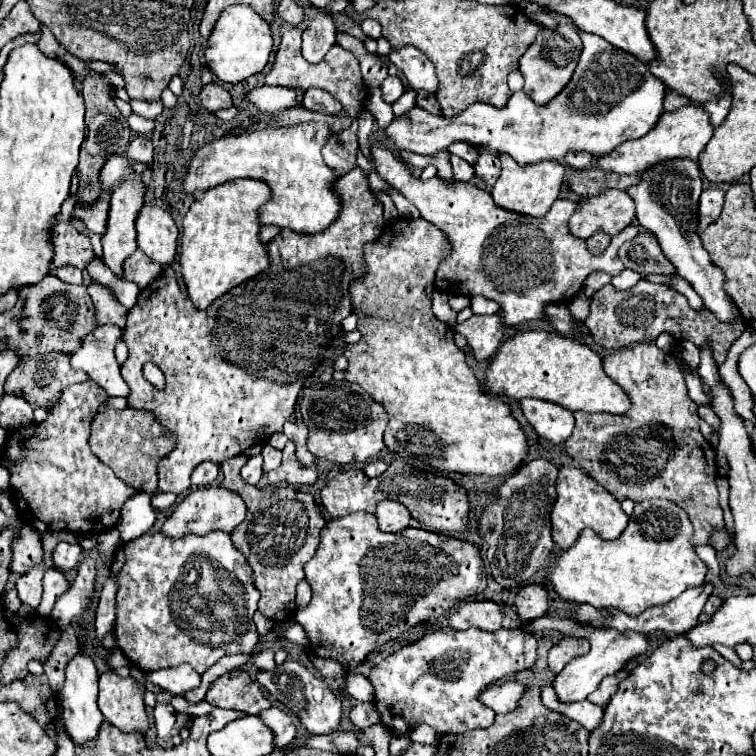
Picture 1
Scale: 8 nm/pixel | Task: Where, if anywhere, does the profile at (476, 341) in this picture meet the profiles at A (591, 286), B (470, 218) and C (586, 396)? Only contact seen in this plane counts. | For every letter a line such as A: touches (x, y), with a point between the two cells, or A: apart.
A: apart
B: touches (502, 319)
C: touches (498, 348)

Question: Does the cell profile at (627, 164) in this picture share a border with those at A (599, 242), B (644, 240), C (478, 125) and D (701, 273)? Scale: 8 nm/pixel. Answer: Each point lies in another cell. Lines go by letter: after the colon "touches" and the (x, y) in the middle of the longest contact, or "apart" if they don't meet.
A: apart
B: apart
C: touches (631, 139)
D: touches (670, 160)

